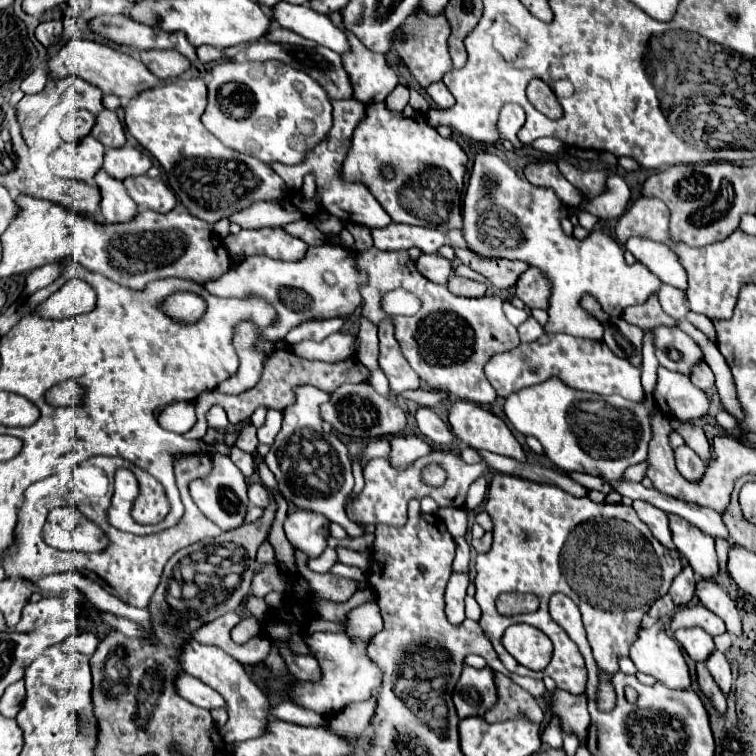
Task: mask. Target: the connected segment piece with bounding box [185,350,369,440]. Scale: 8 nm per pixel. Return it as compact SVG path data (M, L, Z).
M275 350L273 354L267 356L267 360L263 362L263 374L261 374L261 380L237 394L237 396L229 396L229 394L221 394L217 390L213 392L205 392L197 398L197 424L185 434L189 436L191 440L193 438L203 438L205 432L207 432L207 412L213 404L221 404L225 410L227 410L227 416L229 416L229 422L231 424L241 424L245 420L251 418L251 414L255 412L255 408L259 406L267 406L267 408L277 408L277 410L285 410L287 406L291 406L295 402L295 388L299 386L305 386L305 384L313 384L317 388L323 388L325 392L333 392L335 388L339 388L341 384L345 382L365 382L369 380L369 370L361 364L361 370L359 370L359 362L357 358L349 358L349 360L343 360L343 362L337 362L337 364L325 364L325 362L309 362L309 360L301 360L299 356L295 356L291 350Z

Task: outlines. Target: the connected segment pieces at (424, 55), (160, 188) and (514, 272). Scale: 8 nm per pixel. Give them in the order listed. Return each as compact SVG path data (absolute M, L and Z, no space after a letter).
M419 10L415 14L411 14L399 28L397 36L403 36L403 38L397 38L395 42L395 52L403 58L403 62L407 64L409 72L417 78L417 82L421 84L421 88L427 88L429 84L437 82L443 78L445 72L453 70L451 66L451 54L449 53L449 46L447 40L451 36L451 28L449 28L449 20L447 16L441 12L437 16L429 16L427 12Z
M141 174L125 178L123 184L139 210L169 212L177 204L173 190L161 178L149 178L147 174Z
M451 230L447 234L449 246L455 250L457 258L469 266L471 270L479 272L485 276L487 284L493 288L513 288L519 274L525 272L529 266L521 260L507 260L507 258L485 258L477 256L473 250L469 250L463 232L461 230Z

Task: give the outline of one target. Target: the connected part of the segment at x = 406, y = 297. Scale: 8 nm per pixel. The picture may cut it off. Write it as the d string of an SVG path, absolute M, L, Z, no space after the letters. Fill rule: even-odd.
M399 288L385 296L383 306L385 310L389 310L389 314L412 316L421 308L421 302L411 292L405 292L403 288Z

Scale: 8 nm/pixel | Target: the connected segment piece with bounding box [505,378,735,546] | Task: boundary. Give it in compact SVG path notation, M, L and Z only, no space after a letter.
M549 378L543 384L535 384L507 396L505 414L514 429L525 436L537 438L543 444L547 458L561 472L585 472L593 476L603 476L615 486L621 496L627 496L631 500L645 500L667 514L677 514L695 524L701 532L713 538L723 538L729 542L729 546L735 546L719 512L665 496L657 490L647 490L643 484L619 482L629 464L639 464L647 456L647 442L651 436L649 404L653 404L649 396L643 404L633 404L621 396L589 394L569 388L559 378Z

